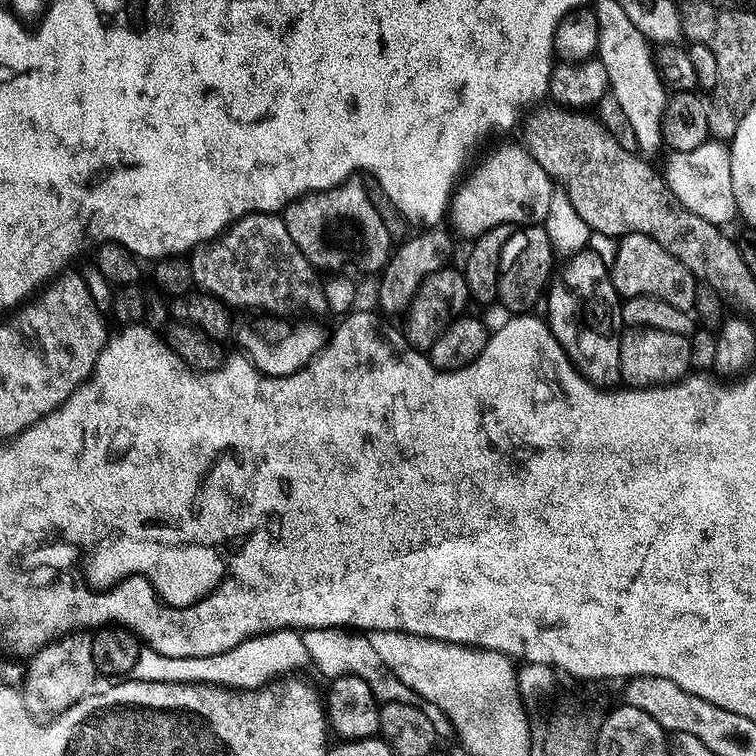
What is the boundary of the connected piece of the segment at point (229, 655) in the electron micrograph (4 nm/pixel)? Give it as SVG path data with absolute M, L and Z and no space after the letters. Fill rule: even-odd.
M285 630L283 632L267 632L261 636L252 636L246 642L242 642L226 650L222 654L210 654L206 658L166 658L166 654L158 654L154 649L147 646L141 647L136 663L130 676L134 680L154 680L164 682L196 683L196 684L219 684L221 686L238 688L260 688L273 681L279 672L292 668L295 664L309 663L306 654L306 646L302 642L300 632L296 630Z

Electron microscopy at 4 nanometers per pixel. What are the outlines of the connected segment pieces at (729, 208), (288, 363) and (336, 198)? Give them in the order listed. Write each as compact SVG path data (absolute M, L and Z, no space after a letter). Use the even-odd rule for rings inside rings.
M709 142L694 150L672 152L669 160L662 167L664 181L668 189L690 210L690 214L698 214L698 218L706 218L706 222L714 222L728 226L737 219L734 202L734 182L730 182L730 148L724 142Z
M264 314L261 320L244 320L235 325L234 337L241 344L243 355L251 360L252 365L267 376L289 376L299 368L305 368L323 349L326 343L326 331L312 318L291 319L277 318L272 314ZM308 319L308 320L300 320Z
M349 178L332 188L305 192L282 210L290 238L302 250L309 264L317 269L340 270L343 264L357 264L364 272L379 273L394 251L394 241L378 210L368 197L364 180Z

